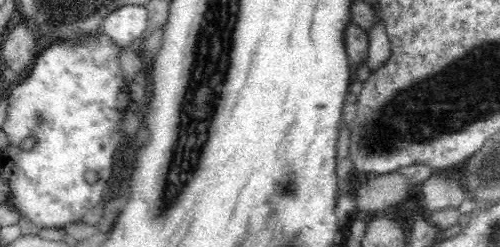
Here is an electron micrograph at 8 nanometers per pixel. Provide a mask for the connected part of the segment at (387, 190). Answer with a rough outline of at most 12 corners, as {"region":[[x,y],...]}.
{"region":[[397,171],[357,188],[356,212],[371,216],[409,198]]}

